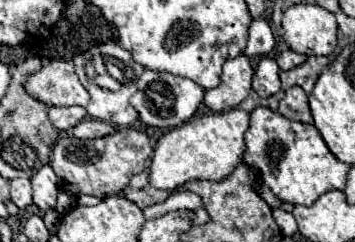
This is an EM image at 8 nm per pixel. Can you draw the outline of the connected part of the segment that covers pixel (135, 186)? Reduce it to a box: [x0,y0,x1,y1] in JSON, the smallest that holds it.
[123,172,169,210]

